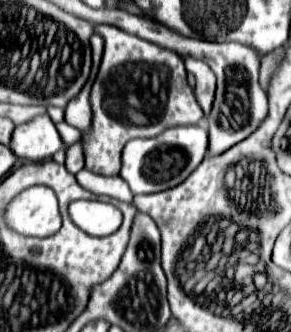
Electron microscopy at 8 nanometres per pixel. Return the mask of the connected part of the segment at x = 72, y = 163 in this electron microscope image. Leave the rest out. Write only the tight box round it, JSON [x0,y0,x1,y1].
[65,141,85,173]

